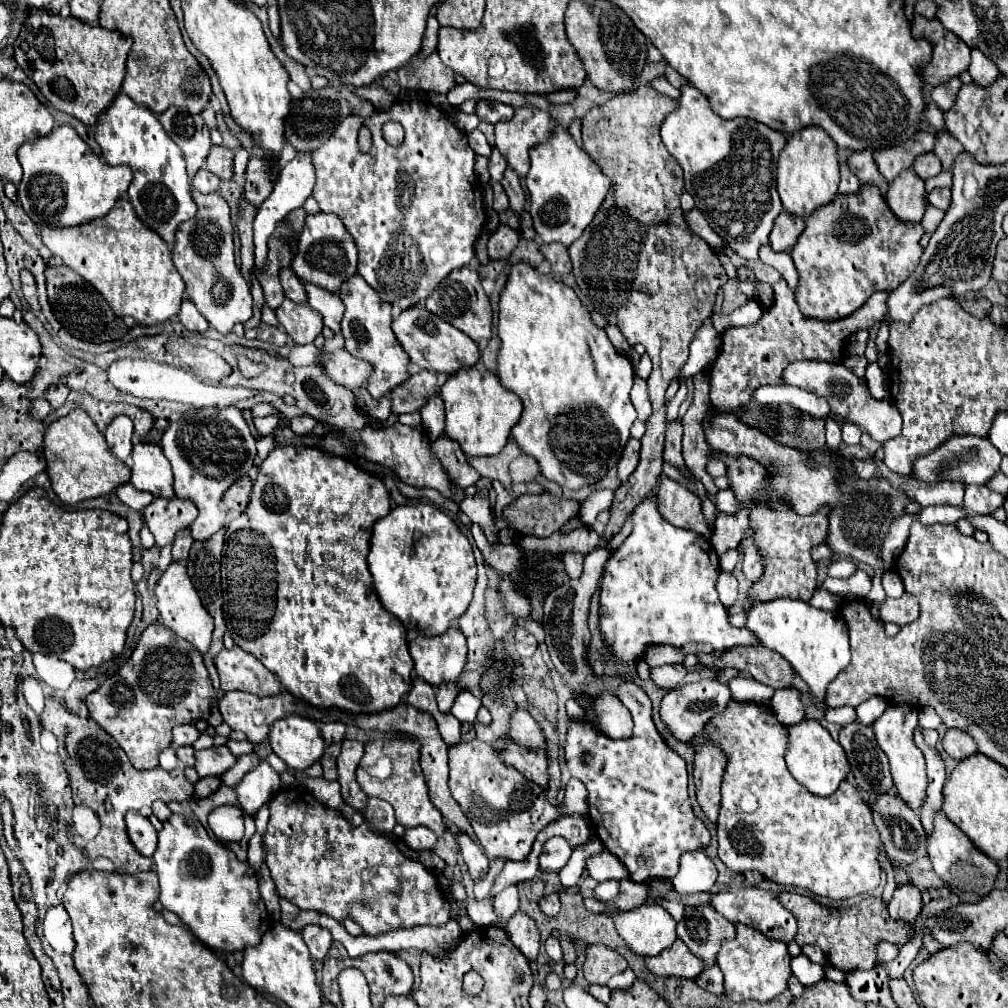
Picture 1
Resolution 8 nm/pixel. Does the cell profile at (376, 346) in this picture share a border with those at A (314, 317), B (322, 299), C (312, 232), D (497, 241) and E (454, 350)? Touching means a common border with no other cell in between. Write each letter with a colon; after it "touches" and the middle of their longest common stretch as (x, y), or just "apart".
A: apart
B: touches (344, 310)
C: touches (344, 282)
D: apart
E: touches (399, 341)

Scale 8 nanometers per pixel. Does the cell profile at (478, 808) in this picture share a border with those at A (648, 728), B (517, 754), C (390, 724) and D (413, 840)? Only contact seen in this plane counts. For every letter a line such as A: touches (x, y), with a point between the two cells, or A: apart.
A: touches (585, 791)
B: touches (516, 767)
C: touches (454, 797)
D: apart

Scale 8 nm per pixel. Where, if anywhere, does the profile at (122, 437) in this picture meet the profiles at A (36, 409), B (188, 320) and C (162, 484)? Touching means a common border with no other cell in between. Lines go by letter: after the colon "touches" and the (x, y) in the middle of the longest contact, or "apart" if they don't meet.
A: apart
B: apart
C: touches (131, 451)

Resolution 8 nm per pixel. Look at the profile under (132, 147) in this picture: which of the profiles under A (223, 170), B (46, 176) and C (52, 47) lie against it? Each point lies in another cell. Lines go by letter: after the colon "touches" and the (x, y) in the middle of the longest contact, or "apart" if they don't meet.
A: apart
B: touches (121, 164)
C: touches (106, 107)

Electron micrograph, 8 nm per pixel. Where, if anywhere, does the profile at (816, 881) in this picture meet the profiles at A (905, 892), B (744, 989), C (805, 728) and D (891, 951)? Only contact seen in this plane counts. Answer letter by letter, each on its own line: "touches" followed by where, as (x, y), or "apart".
A: apart
B: apart
C: touches (797, 781)
D: apart

